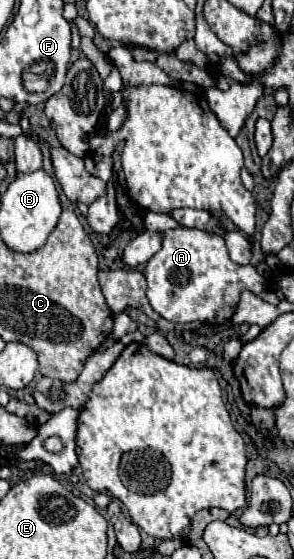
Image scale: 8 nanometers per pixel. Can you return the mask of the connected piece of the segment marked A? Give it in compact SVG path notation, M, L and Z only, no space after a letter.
M176 227L162 231L160 237L162 247L148 259L144 277L148 281L146 295L152 309L168 321L224 323L234 315L240 301L240 291L248 289L252 293L262 293L270 287L252 265L238 265L230 259L226 241L218 233Z

